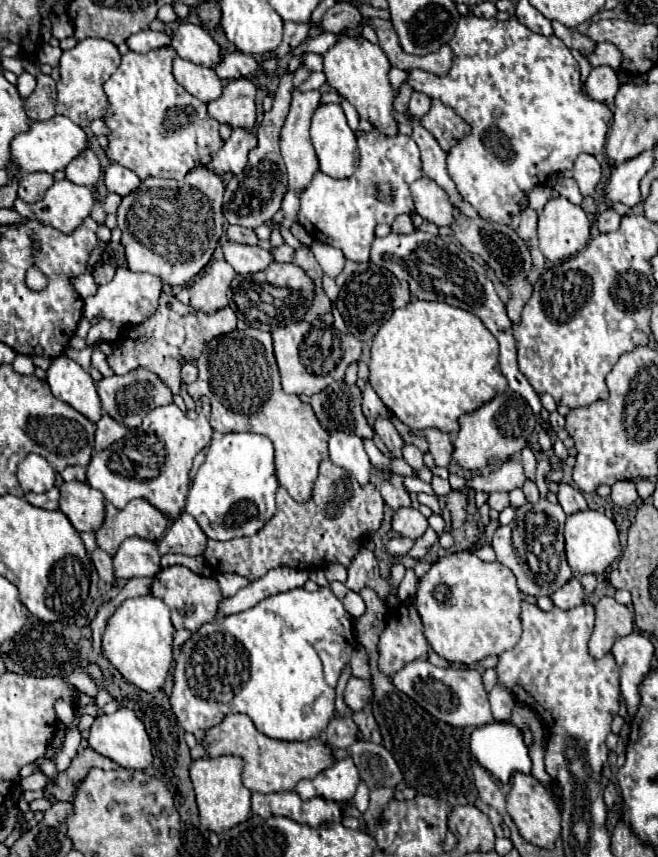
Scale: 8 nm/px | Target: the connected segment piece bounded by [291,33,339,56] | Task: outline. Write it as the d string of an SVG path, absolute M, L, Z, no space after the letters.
M324 33L313 38L307 38L307 41L293 49L291 54L295 56L307 51L322 55L337 42L338 38L339 34L333 33Z

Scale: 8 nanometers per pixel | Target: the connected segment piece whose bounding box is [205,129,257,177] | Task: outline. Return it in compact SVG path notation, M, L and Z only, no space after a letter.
M233 129L231 137L225 141L225 145L219 151L213 153L211 161L205 167L221 177L225 177L227 173L229 175L241 173L245 169L247 155L253 149L255 141L257 141L257 137L251 131Z

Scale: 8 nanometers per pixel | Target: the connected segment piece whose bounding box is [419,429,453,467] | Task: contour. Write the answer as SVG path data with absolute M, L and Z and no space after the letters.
M425 429L419 431L421 435L427 437L429 441L429 451L433 453L433 459L439 467L447 467L451 463L451 453L453 453L453 443L451 443L451 435L443 433L439 429Z

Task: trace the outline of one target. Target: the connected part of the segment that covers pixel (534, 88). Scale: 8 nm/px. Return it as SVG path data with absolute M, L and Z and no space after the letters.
M471 13L465 17L461 15L449 45L453 49L453 67L449 75L439 77L415 69L409 71L407 81L415 91L453 107L471 125L471 133L447 153L449 175L457 183L463 199L477 209L479 217L491 223L509 225L511 217L527 209L527 193L535 185L547 183L553 173L573 169L577 155L599 155L603 151L613 111L605 103L593 101L581 93L579 63L559 37L533 33L515 17L499 21L495 17L485 19Z

